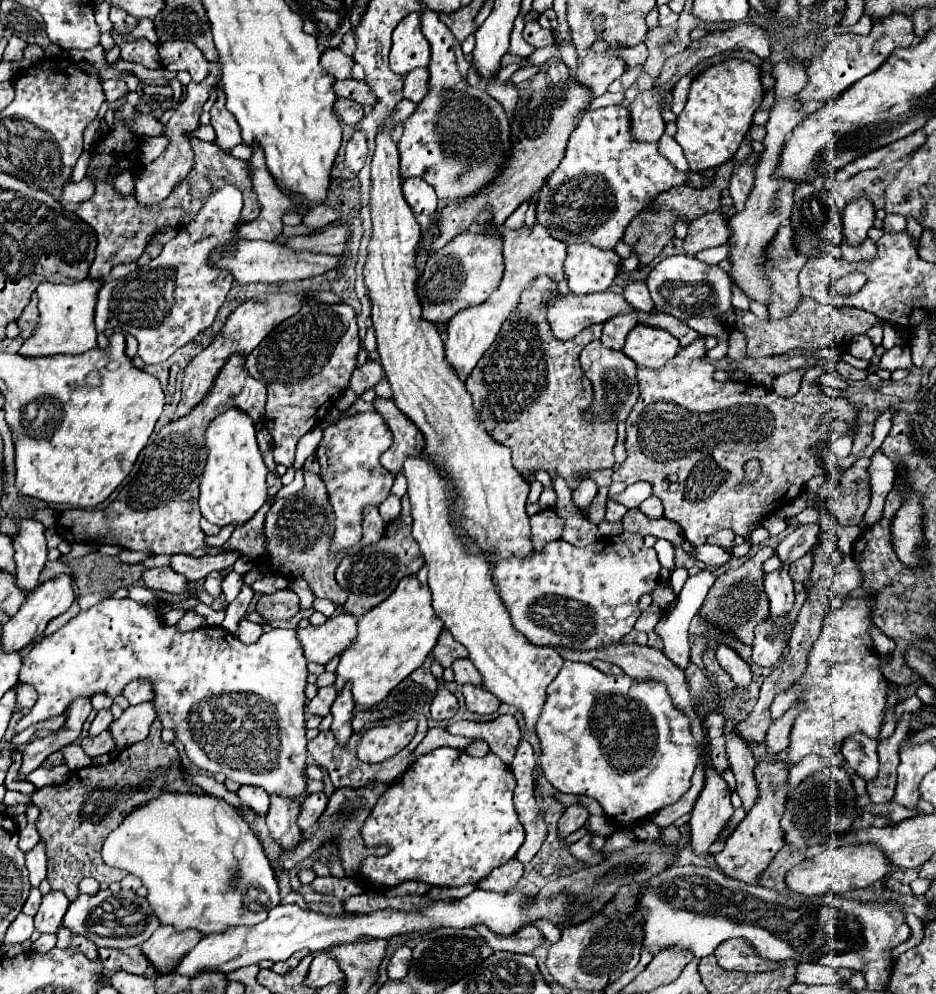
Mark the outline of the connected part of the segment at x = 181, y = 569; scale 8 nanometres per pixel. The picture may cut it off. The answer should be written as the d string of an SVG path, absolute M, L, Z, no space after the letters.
M237 551L223 553L221 559L211 557L211 555L191 557L191 555L185 555L185 553L177 553L177 555L171 555L171 567L177 573L181 573L189 583L195 583L199 579L205 579L213 571L221 571L221 569L231 567L237 561L237 557L239 557Z

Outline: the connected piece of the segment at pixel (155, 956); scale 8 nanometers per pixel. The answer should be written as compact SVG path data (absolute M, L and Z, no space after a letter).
M161 925L153 935L143 943L141 950L147 959L157 967L159 973L169 973L179 963L179 959L203 939L201 931L187 929L177 933L171 925Z

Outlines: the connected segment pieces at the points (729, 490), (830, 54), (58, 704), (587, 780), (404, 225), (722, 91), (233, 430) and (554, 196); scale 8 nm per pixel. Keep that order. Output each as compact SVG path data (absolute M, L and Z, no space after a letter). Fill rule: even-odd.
M699 337L687 347L681 347L677 357L667 363L661 371L637 369L639 399L627 417L627 459L621 463L619 471L613 473L613 481L623 481L627 485L643 479L653 485L653 495L663 501L665 517L677 521L683 535L693 545L703 545L707 535L719 529L733 529L733 533L745 537L747 527L755 521L763 521L769 513L801 495L803 485L815 475L823 475L823 465L815 447L833 443L841 435L855 437L859 411L845 397L827 397L821 393L819 385L801 383L801 389L793 397L779 397L773 389L763 389L749 383L717 383L713 379L713 365L707 363L705 337ZM749 459L761 461L761 475L757 483L749 487L739 487L743 479L743 465Z
M891 13L887 19L879 21L873 25L869 35L855 35L855 33L843 33L831 39L823 55L819 55L805 71L807 71L807 85L799 93L801 103L809 101L821 101L829 103L835 97L839 97L847 87L851 87L855 81L861 77L877 71L893 53L897 47L911 47L915 39L915 29L913 23L907 15L903 13Z
M105 599L99 605L81 611L77 617L73 617L69 623L63 625L63 629L55 631L49 637L41 637L31 651L23 657L23 667L19 673L19 681L29 683L35 687L35 691L39 693L39 699L35 703L35 707L31 709L29 715L25 715L17 725L15 725L15 733L37 725L41 721L47 721L51 717L63 715L67 711L67 707L79 699L91 699L93 695L107 695L107 697L117 697L121 695L123 687L127 683L131 683L133 679L147 679L153 685L153 703L155 703L155 711L157 711L157 719L163 723L165 729L173 729L177 739L185 745L185 751L189 755L189 759L199 767L205 769L209 773L223 773L227 779L237 781L241 785L257 785L263 787L269 795L283 795L285 799L299 799L299 803L303 803L307 799L307 727L305 727L305 705L307 705L307 697L305 697L305 685L307 685L307 661L303 655L303 647L295 635L295 631L285 631L285 629L271 629L269 633L263 633L259 637L257 643L253 645L245 645L241 643L233 633L225 631L223 627L201 627L195 631L179 631L177 625L165 625L163 617L161 617L161 607L157 605L157 601L149 601L149 603L137 603L131 599Z
M563 663L561 671L547 687L547 701L537 723L537 737L541 741L541 765L553 787L561 793L597 799L605 815L617 817L617 823L651 817L659 809L675 803L689 789L691 775L699 763L689 719L673 707L663 683L639 683L629 675L605 675L589 663Z
M407 99L397 103L395 111L383 121L377 133L375 153L371 159L369 211L373 231L363 277L377 333L377 353L393 389L395 405L423 431L427 441L425 451L455 481L459 491L455 505L459 533L469 533L485 555L495 549L497 555L491 557L491 561L513 555L527 557L533 551L529 541L529 515L525 511L529 483L519 477L511 465L511 451L505 445L495 443L479 423L471 405L471 395L443 357L441 333L437 325L421 317L421 303L415 293L421 275L415 257L423 233L413 211L403 199L399 151L397 143L391 139L393 127L405 121L415 107L417 105Z
M727 59L727 61L719 63L719 65L711 65L709 69L705 69L703 73L699 73L693 79L691 89L689 89L689 97L687 97L687 105L681 111L681 115L677 117L677 135L675 135L675 141L685 151L685 159L689 163L691 171L701 173L701 171L719 167L721 163L729 161L737 153L737 149L743 143L745 131L751 127L753 113L759 109L759 105L763 101L763 95L765 95L763 85L759 81L759 73L761 73L761 69L755 67L749 61Z
M229 407L207 425L205 449L207 463L199 487L199 507L203 517L221 527L229 523L245 523L267 499L267 467L257 445L253 419L239 407Z
M623 105L587 111L569 137L565 157L547 179L545 189L537 201L537 223L545 225L549 233L565 243L587 241L601 249L613 249L623 237L629 221L661 193L673 185L687 183L685 173L677 171L665 157L657 153L655 143L637 143L629 133L629 109Z

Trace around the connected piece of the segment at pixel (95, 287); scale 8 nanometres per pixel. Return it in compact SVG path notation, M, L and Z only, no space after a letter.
M83 279L75 285L61 285L51 281L41 281L37 287L39 295L39 323L33 329L33 335L21 345L19 355L27 357L49 357L49 355L79 355L97 347L97 331L93 323L95 299L101 283Z

